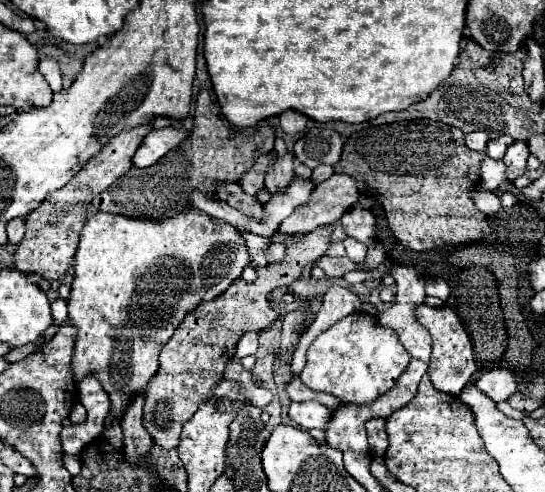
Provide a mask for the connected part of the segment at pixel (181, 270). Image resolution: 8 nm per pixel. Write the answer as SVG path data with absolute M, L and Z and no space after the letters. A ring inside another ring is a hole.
M189 209L165 221L141 221L97 211L87 221L75 253L75 279L69 297L69 323L77 329L71 371L77 385L85 375L95 375L109 395L113 421L111 429L103 431L103 437L109 439L113 447L123 447L123 413L133 397L147 391L149 379L159 367L161 347L171 339L189 311L225 293L227 287L241 277L245 265L249 265L249 255L241 233L219 219L207 217L199 209Z

